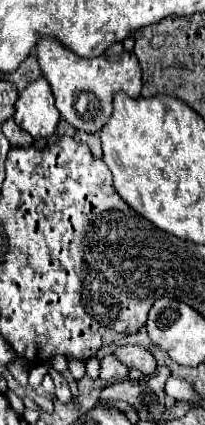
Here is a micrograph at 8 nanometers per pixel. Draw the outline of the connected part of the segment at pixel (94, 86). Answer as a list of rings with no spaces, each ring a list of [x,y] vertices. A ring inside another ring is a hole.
[[[43,38],[37,44],[37,62],[41,68],[41,76],[53,90],[55,106],[61,118],[83,132],[95,134],[107,124],[111,116],[111,102],[117,92],[125,92],[131,98],[139,96],[141,92],[141,68],[133,52],[121,52],[117,54],[117,58],[81,58],[63,48],[57,40]]]

